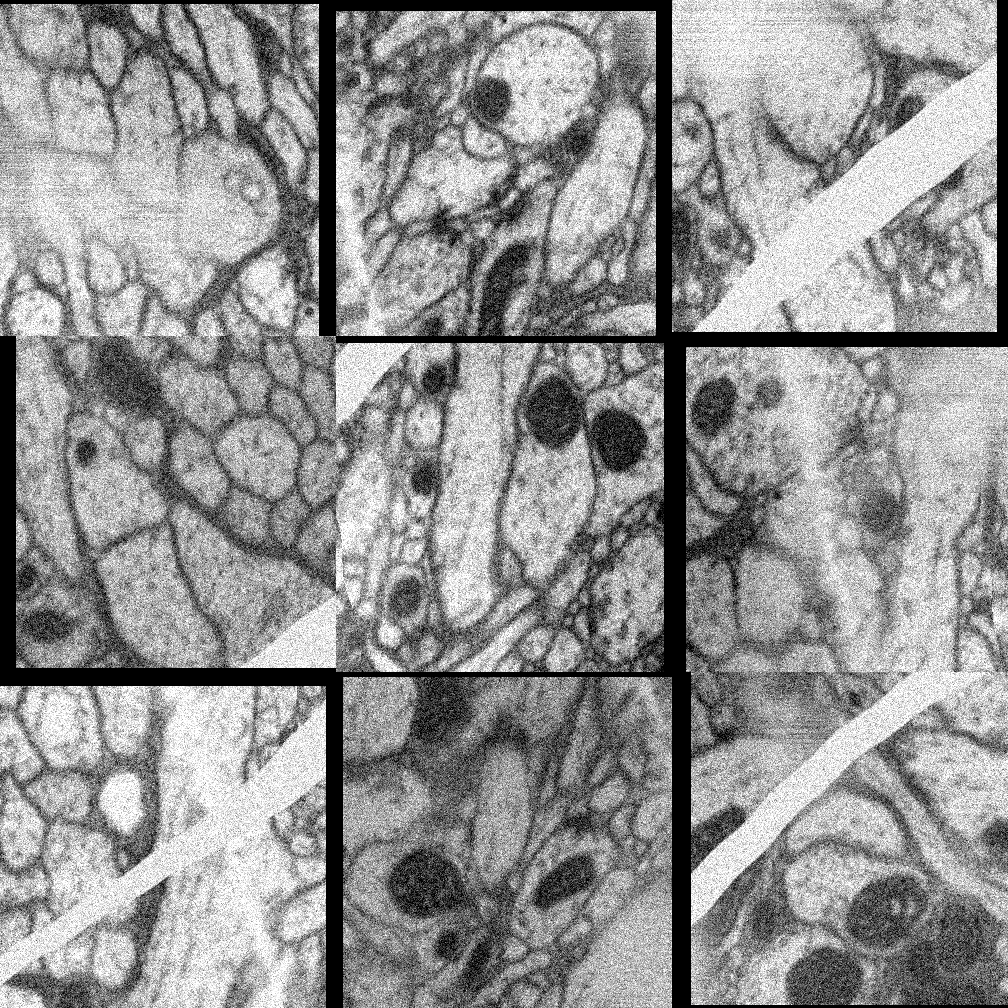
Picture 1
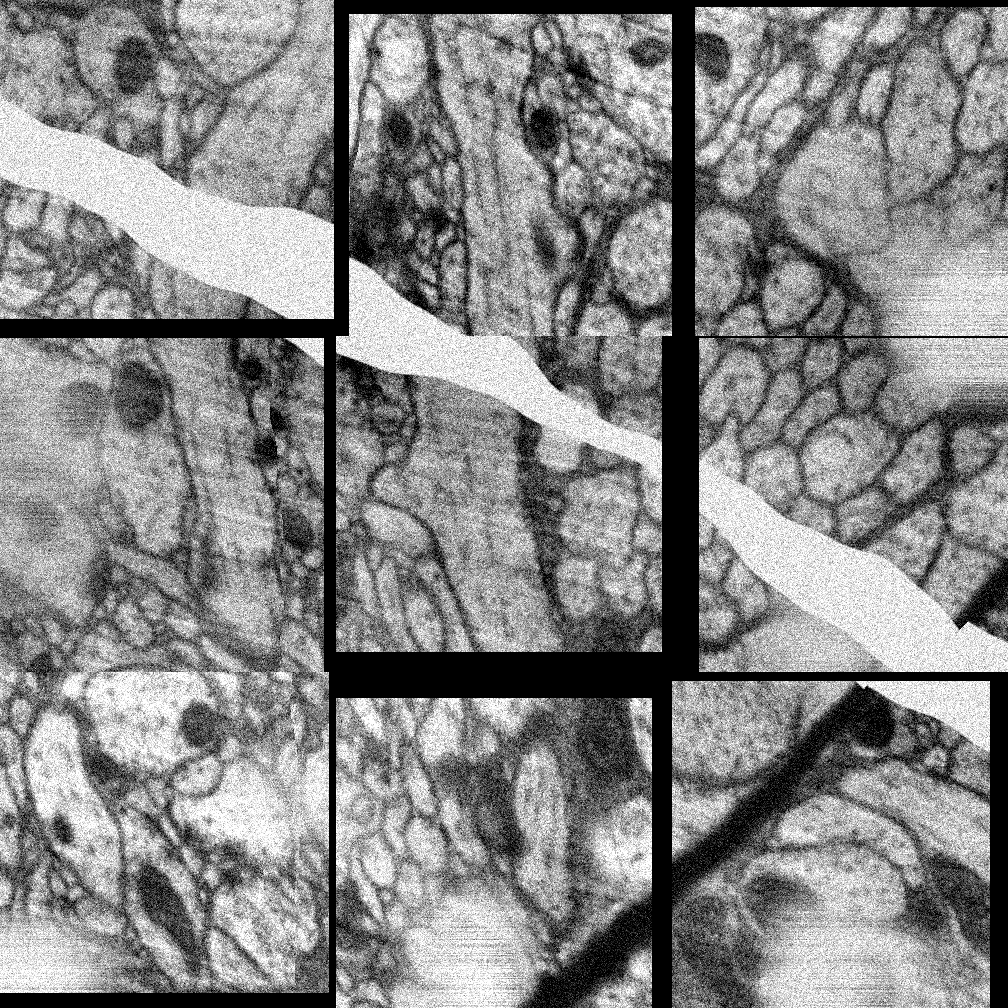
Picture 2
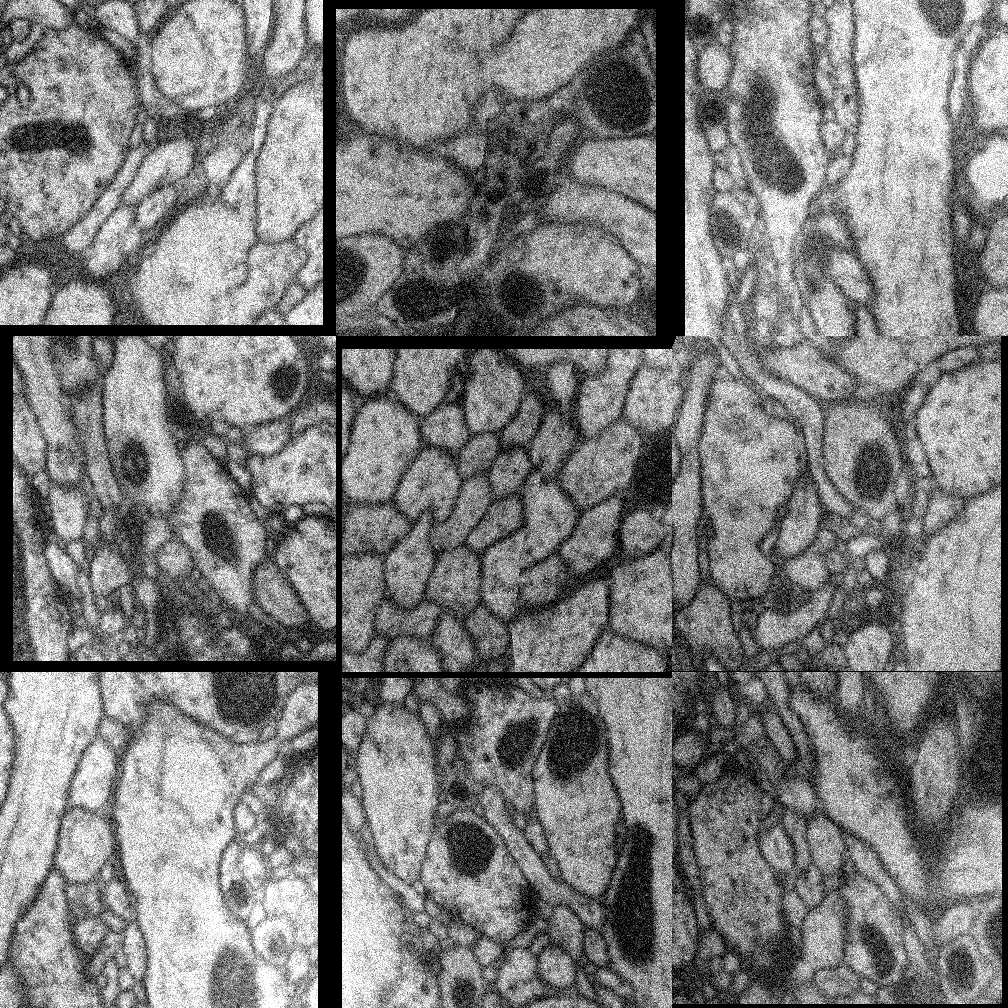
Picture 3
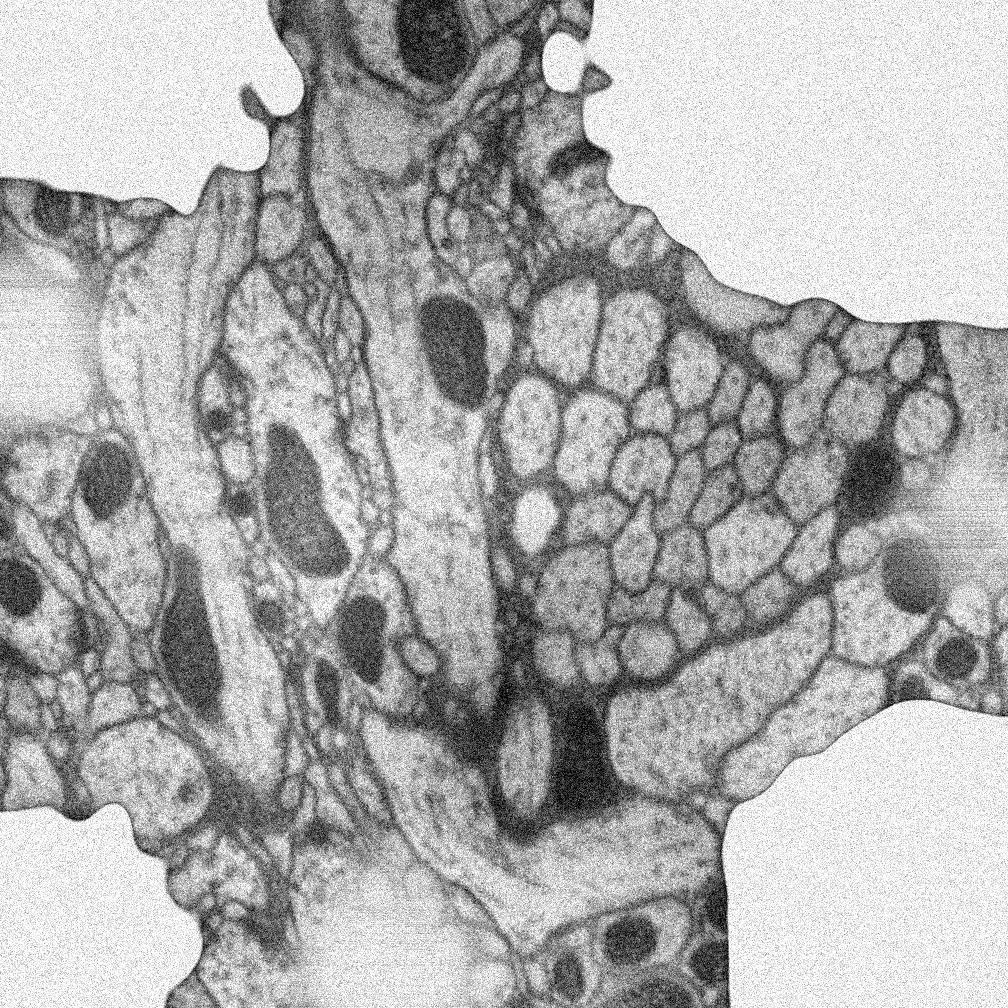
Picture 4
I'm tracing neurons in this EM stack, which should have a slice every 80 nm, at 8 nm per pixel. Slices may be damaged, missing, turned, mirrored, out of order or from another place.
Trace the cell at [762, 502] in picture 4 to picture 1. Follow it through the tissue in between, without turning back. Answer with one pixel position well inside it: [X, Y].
[258, 454]

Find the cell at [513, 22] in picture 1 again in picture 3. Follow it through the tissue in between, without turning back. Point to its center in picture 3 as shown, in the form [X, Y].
[518, 982]

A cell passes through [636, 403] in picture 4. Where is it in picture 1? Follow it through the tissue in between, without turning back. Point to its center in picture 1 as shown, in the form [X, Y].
[314, 328]

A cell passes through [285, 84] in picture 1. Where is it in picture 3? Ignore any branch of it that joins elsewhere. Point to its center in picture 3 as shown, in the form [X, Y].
[170, 165]

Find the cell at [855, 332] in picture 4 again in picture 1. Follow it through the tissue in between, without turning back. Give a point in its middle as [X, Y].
[105, 276]

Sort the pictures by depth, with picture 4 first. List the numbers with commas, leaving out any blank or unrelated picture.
4, 3, 2, 1

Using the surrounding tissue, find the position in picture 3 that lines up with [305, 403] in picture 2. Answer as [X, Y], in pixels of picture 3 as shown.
[754, 92]

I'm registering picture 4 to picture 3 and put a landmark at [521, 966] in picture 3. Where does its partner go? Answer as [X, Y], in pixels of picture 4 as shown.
[82, 699]

